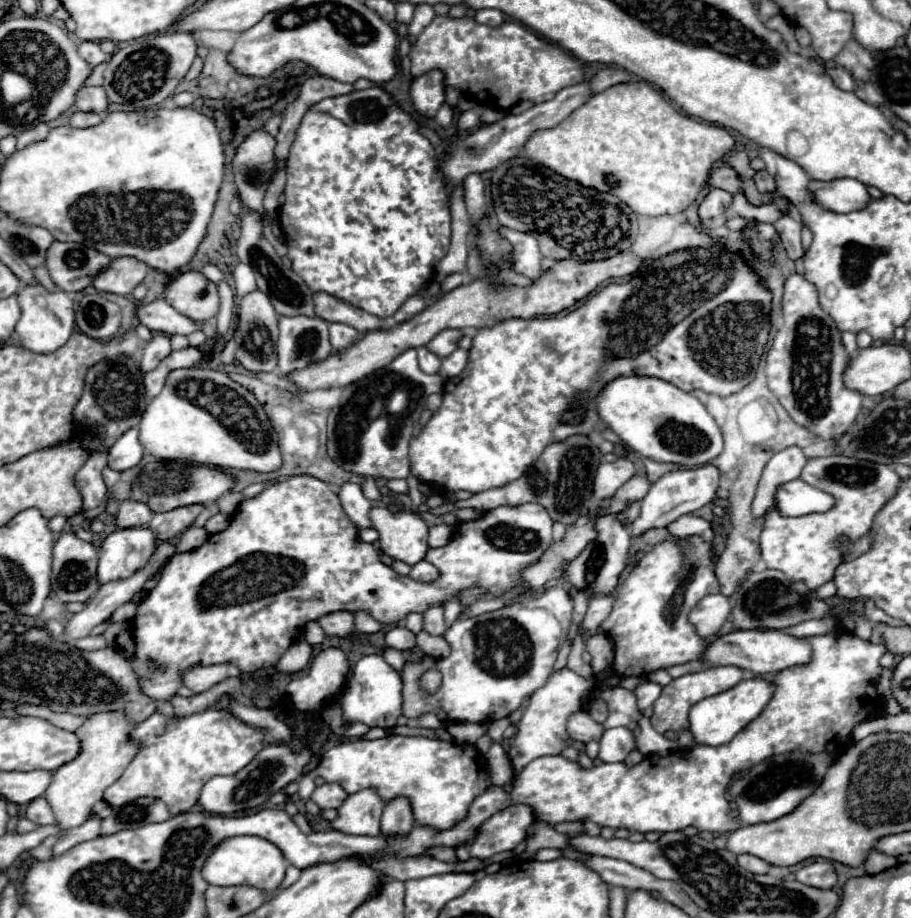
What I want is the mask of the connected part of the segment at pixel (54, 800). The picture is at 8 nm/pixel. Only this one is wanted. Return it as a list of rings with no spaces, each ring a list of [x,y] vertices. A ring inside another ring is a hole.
[[[101,712],[89,716],[87,722],[75,732],[81,740],[81,752],[75,760],[55,770],[51,786],[45,792],[45,798],[57,818],[57,828],[61,832],[77,828],[85,820],[89,820],[93,814],[93,806],[103,798],[105,788],[111,786],[133,760],[139,742],[131,740],[131,730],[133,724],[129,724],[121,712]]]

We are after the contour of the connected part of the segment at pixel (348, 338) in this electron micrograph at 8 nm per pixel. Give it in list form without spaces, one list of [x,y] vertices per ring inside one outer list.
[[[329,324],[329,334],[331,334],[331,346],[337,352],[347,350],[347,346],[353,346],[361,338],[361,334],[347,324]]]

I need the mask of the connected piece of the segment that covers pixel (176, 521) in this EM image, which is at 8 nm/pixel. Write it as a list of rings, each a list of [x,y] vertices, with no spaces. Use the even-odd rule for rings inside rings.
[[[201,504],[195,506],[181,506],[179,510],[169,510],[169,512],[161,512],[155,514],[153,520],[147,524],[151,528],[151,532],[155,534],[157,540],[161,542],[171,542],[175,540],[179,534],[183,534],[197,518],[197,514],[203,510]]]

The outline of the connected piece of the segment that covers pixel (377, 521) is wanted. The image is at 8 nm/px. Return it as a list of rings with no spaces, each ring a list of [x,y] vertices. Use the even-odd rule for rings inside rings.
[[[385,506],[371,508],[371,520],[379,532],[379,548],[385,556],[409,566],[421,562],[427,552],[429,528],[413,512],[389,512]]]

